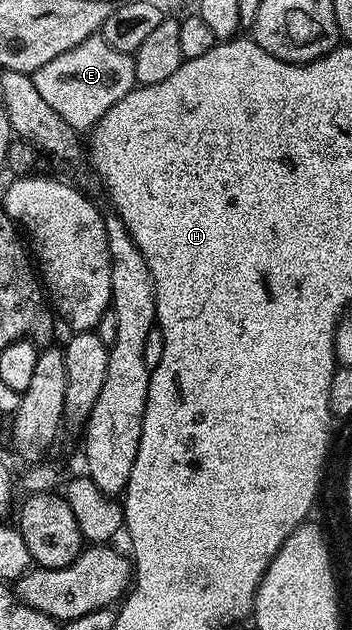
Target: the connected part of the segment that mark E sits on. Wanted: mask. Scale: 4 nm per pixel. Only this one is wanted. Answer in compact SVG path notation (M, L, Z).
M100 36L84 40L76 44L76 48L68 48L68 52L60 52L56 60L48 60L48 64L44 64L44 68L37 70L32 77L36 84L36 92L40 92L43 100L52 107L52 112L64 116L71 128L79 132L93 128L104 116L104 112L108 112L112 104L119 102L136 85L133 57L124 52L116 52L116 48L112 48L112 44L108 44Z

